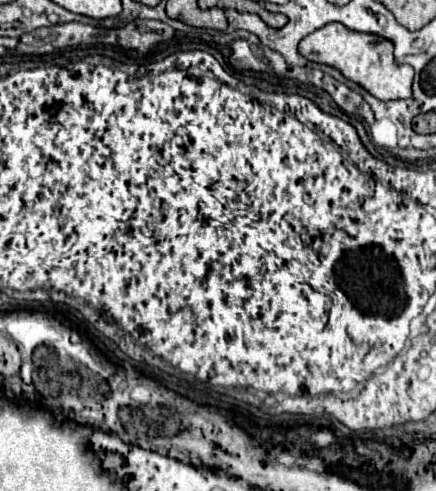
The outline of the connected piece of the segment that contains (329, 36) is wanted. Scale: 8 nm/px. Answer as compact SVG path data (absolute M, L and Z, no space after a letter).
M331 22L313 34L305 36L299 44L299 52L319 64L335 66L343 72L349 80L361 84L367 88L375 98L379 100L399 100L399 98L411 98L411 84L413 84L413 68L407 64L397 64L393 58L393 44L385 38L373 36L373 34L361 34L355 30L345 28L339 22Z

